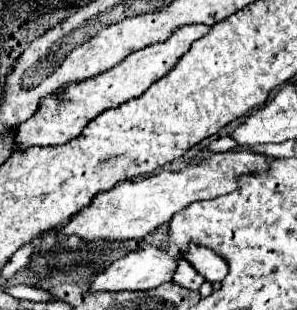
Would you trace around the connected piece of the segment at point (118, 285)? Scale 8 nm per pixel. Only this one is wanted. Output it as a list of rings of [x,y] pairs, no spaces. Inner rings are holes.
[[[143,247],[139,251],[131,251],[125,257],[113,261],[109,267],[105,267],[91,283],[89,291],[147,291],[155,289],[165,281],[171,281],[173,271],[175,271],[177,259],[167,255],[167,251],[157,249],[157,247]]]

